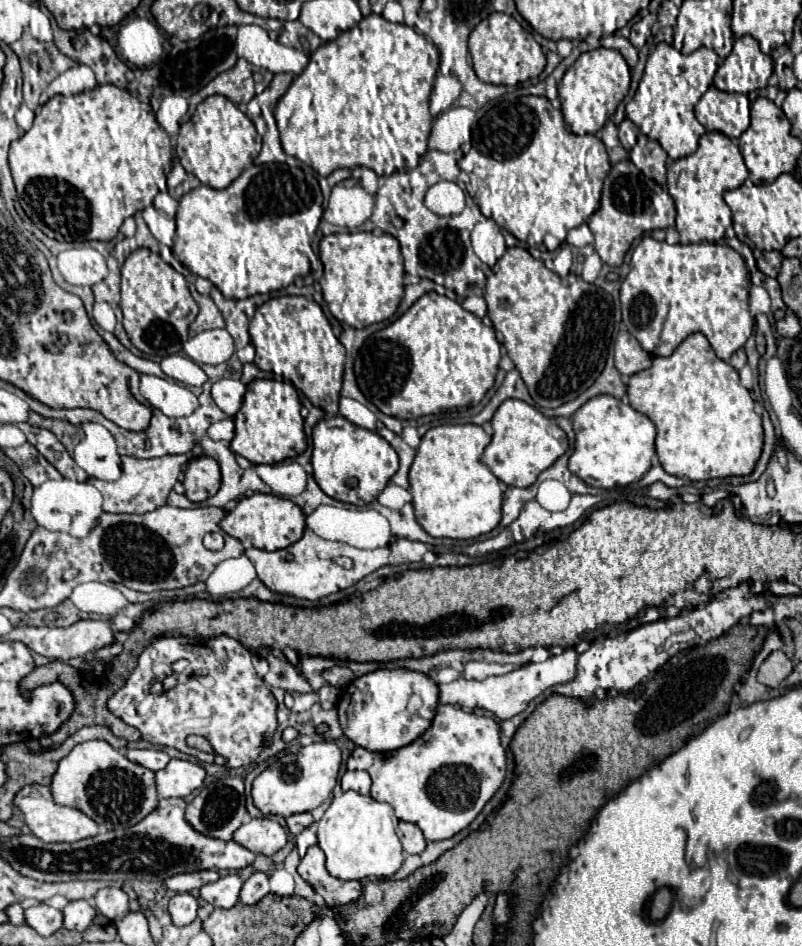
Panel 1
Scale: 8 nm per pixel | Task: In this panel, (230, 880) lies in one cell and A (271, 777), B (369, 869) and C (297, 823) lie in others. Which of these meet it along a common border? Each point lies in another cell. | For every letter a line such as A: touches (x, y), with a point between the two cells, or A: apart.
A: apart
B: apart
C: apart

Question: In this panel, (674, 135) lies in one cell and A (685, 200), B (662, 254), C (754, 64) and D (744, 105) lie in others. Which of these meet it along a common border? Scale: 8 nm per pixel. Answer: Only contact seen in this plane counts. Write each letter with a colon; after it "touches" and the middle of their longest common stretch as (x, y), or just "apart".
A: touches (693, 152)
B: apart
C: touches (716, 71)
D: touches (695, 106)

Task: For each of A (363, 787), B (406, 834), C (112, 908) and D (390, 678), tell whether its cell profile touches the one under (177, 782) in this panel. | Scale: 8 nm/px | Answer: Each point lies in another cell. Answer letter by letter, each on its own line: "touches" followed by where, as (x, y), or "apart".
A: apart
B: apart
C: apart
D: apart

